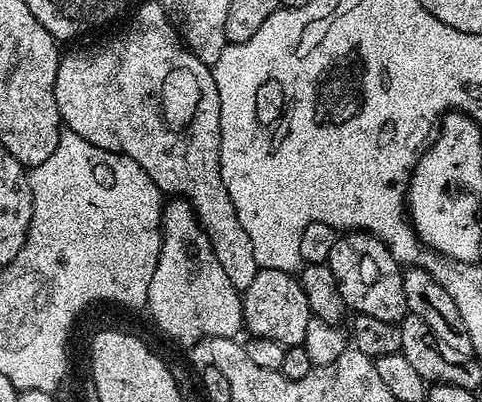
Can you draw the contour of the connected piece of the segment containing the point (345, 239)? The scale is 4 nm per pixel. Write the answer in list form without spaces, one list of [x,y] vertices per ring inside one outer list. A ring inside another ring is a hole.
[[[343,232],[336,237],[333,252],[329,252],[325,265],[331,269],[337,280],[337,288],[341,288],[343,305],[348,311],[365,316],[374,316],[376,320],[389,320],[393,323],[403,321],[407,312],[405,304],[405,288],[403,287],[403,270],[399,261],[391,255],[389,248],[377,236],[366,232]]]

